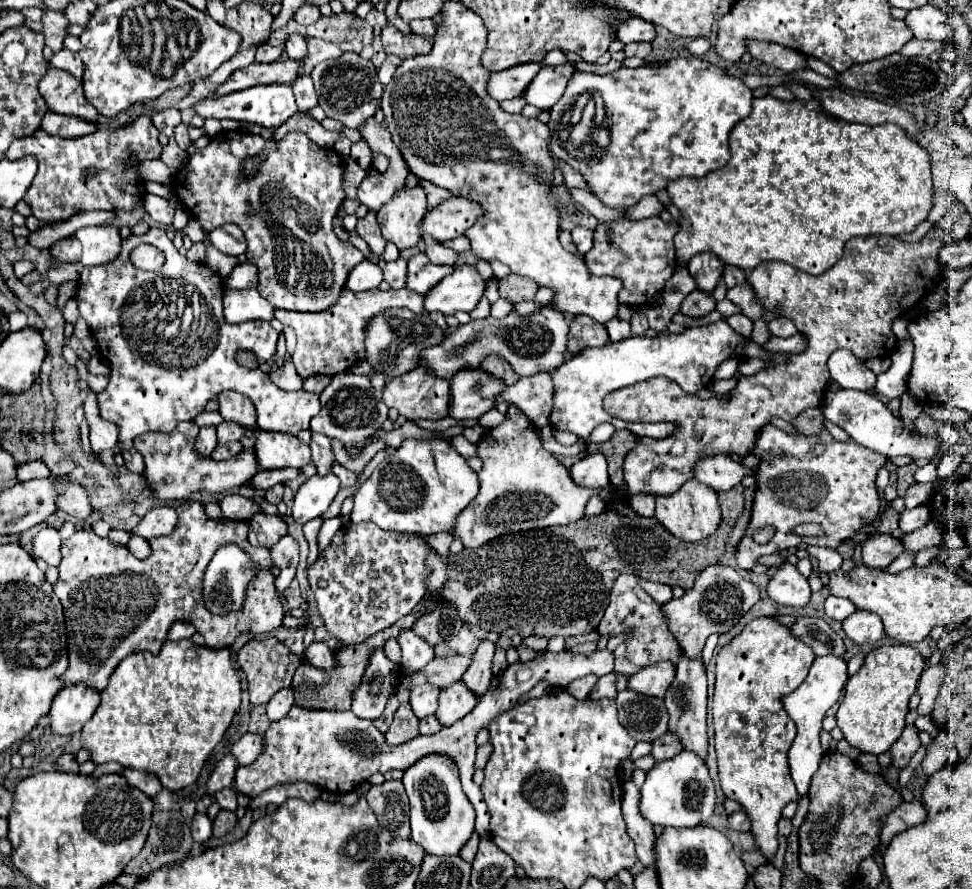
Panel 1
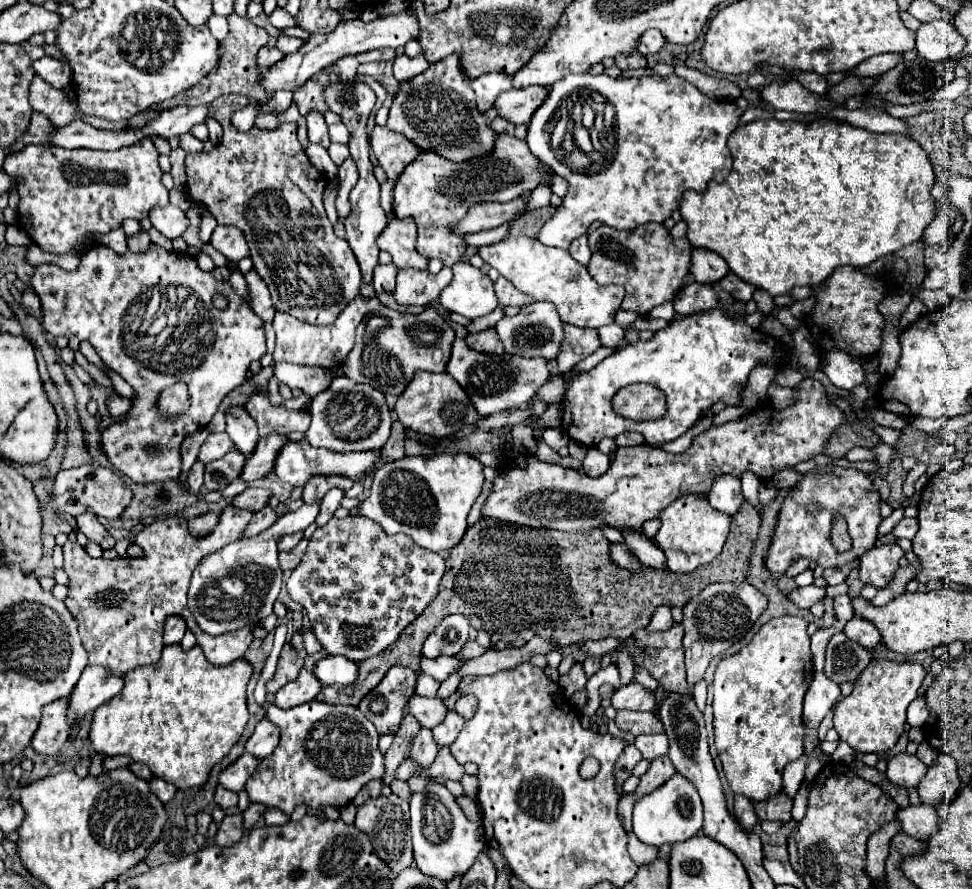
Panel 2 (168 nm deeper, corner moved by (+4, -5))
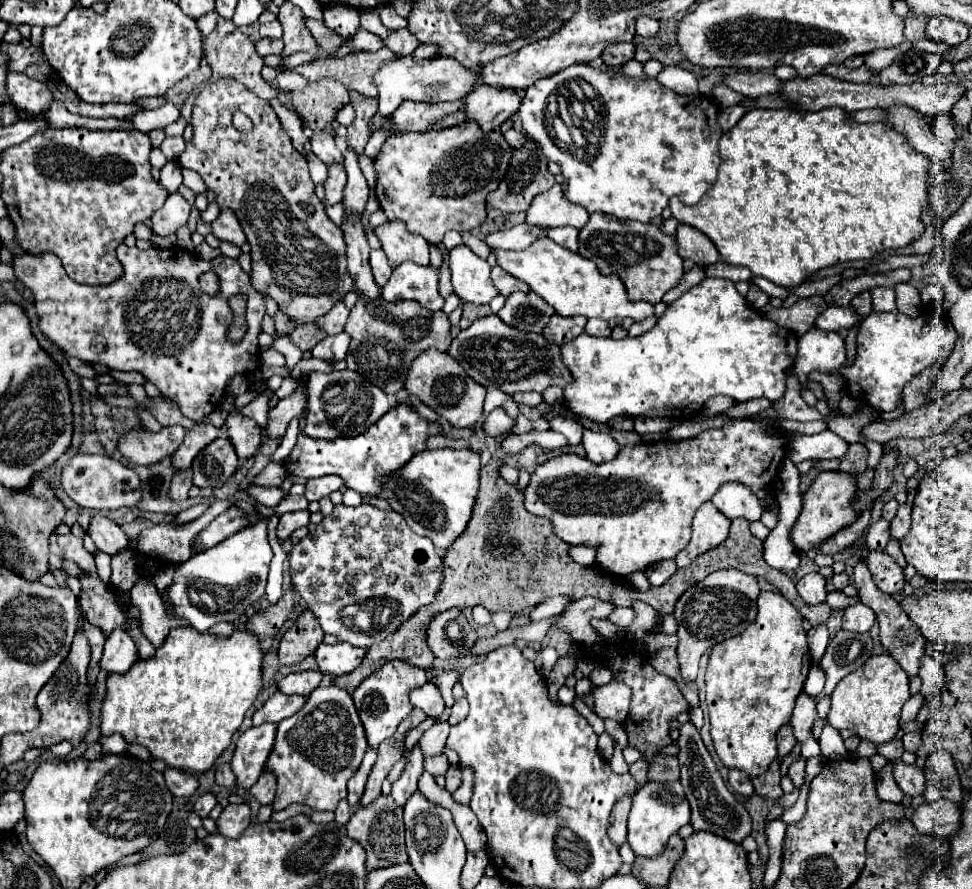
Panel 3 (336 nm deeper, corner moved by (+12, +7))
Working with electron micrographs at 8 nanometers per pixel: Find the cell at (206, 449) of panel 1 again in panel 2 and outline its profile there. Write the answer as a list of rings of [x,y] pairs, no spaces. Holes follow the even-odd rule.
[[[195,461],[195,465],[191,467],[191,471],[187,475],[187,485],[189,485],[189,491],[193,495],[201,493],[201,487],[203,487],[203,465],[199,461]]]

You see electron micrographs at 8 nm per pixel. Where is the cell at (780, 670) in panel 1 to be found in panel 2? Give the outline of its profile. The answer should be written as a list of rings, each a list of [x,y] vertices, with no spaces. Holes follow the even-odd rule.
[[[777,617],[767,621],[759,633],[739,653],[725,657],[713,679],[713,713],[715,713],[715,745],[723,763],[725,777],[735,795],[745,795],[751,801],[765,801],[783,789],[783,767],[803,755],[803,697],[813,679],[813,661],[809,651],[807,619]]]

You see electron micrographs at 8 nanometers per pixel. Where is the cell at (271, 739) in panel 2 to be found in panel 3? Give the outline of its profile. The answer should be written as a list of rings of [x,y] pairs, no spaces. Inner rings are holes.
[[[275,693],[267,699],[267,703],[255,711],[253,715],[253,727],[259,727],[261,723],[279,723],[281,719],[287,719],[289,715],[297,713],[305,703],[303,695],[283,695]]]

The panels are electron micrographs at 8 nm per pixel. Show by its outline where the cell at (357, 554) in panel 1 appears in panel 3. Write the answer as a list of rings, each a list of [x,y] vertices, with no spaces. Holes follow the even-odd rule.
[[[335,505],[333,513],[291,549],[289,577],[293,589],[307,601],[307,609],[317,617],[323,631],[347,641],[353,647],[371,647],[377,637],[383,641],[419,607],[433,601],[441,585],[441,557],[431,539],[409,529],[405,519],[395,511],[383,511],[373,505]]]

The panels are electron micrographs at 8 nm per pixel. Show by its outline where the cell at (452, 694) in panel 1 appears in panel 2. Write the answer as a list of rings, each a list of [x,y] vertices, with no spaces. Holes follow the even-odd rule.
[[[455,711],[447,713],[445,723],[441,723],[441,725],[437,725],[437,727],[433,729],[435,743],[437,743],[439,747],[451,747],[451,743],[453,743],[453,741],[457,739],[457,735],[459,735],[463,723],[465,723],[465,721],[463,721]]]

